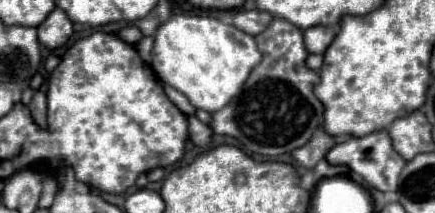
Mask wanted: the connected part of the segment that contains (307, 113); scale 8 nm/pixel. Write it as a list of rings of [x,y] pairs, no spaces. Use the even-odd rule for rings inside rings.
[[[272,19],[270,27],[256,35],[262,61],[250,73],[244,83],[242,95],[234,97],[222,111],[212,113],[210,129],[218,135],[230,135],[238,139],[246,151],[264,157],[278,157],[304,147],[314,131],[322,127],[324,107],[314,95],[314,85],[320,75],[306,67],[308,51],[304,47],[304,33],[284,19]]]

